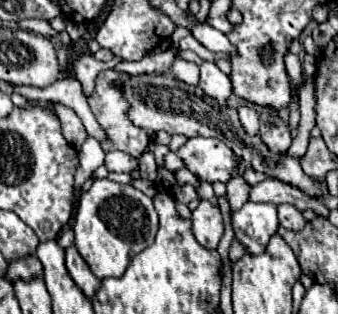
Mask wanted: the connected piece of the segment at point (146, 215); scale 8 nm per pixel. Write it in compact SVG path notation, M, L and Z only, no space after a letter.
M108 178L96 180L92 188L80 196L80 204L74 218L76 248L86 260L90 270L102 278L120 278L130 264L130 260L154 242L158 230L158 214L152 206L152 198L144 192L128 186L116 184Z

